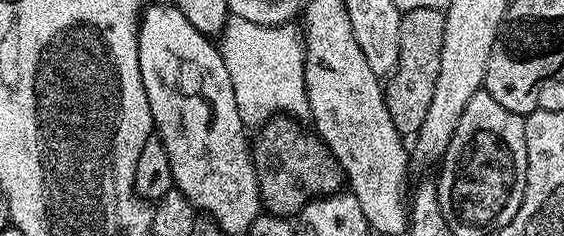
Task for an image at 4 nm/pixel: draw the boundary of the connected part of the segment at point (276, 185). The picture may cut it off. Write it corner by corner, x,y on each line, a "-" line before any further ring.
288,116
271,118
255,131
251,143
263,209
287,219
299,215
312,199
337,193
346,182
336,157
319,134
311,129
303,130
296,122
299,121

